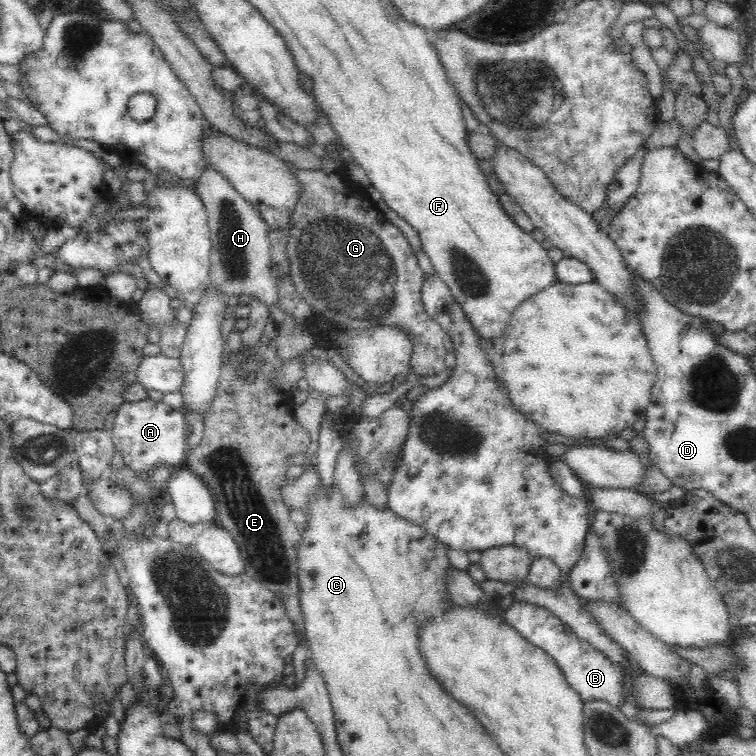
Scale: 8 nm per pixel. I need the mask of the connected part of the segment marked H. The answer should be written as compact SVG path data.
M207 164L202 176L196 181L195 189L207 211L207 224L211 237L209 283L213 286L213 290L226 297L242 296L242 294L255 296L260 302L266 304L268 309L271 306L278 306L278 289L276 289L278 285L274 283L276 270L271 261L269 230L258 208L251 206L230 180L226 180L222 174Z

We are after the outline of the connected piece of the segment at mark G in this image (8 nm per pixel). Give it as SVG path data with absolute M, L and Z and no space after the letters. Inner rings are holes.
M339 141L338 143L329 144L326 149L326 155L324 155L321 160L321 168L312 169L302 169L296 167L296 164L287 163L287 166L291 169L296 179L298 179L298 187L300 192L298 192L298 202L294 206L294 212L292 212L292 218L287 225L288 230L290 230L290 236L288 236L288 244L286 246L286 253L288 258L290 258L290 274L292 274L292 282L296 292L304 299L306 304L312 307L314 315L317 317L322 317L334 326L340 326L342 328L350 330L367 330L367 328L376 327L392 327L392 329L401 330L405 334L411 336L411 344L413 344L413 349L411 350L411 357L409 360L409 366L413 373L417 376L429 377L438 373L447 373L448 369L445 363L446 349L444 349L444 337L445 332L443 328L438 325L431 317L426 313L425 307L422 302L421 290L422 282L424 282L424 272L420 269L418 265L418 258L411 248L408 240L404 238L404 234L394 226L386 216L380 212L377 208L377 204L370 198L367 188L362 188L362 186L357 185L355 182L351 184L347 178L350 176L351 166L349 164L344 164L342 157L340 157L340 150L344 145Z

